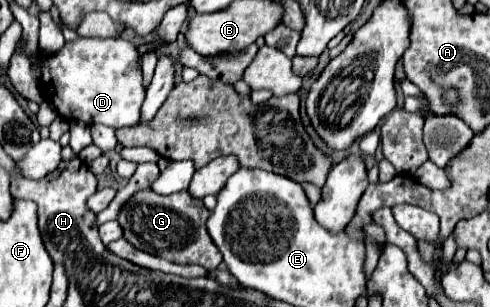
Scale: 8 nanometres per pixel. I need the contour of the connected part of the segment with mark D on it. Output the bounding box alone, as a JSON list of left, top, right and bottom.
[40,37,146,127]

